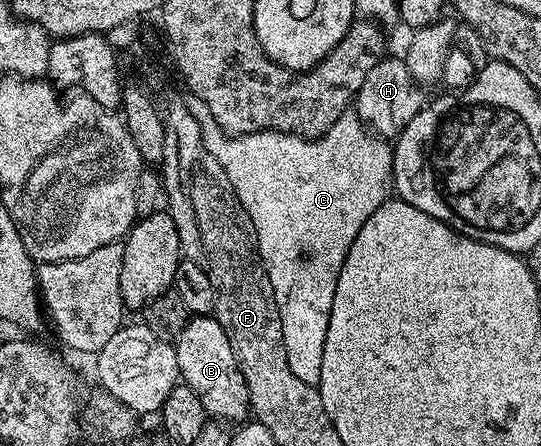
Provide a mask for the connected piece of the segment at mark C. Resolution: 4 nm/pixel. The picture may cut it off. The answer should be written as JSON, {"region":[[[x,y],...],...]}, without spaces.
{"region":[[[186,96],[185,102],[193,121],[201,125],[203,140],[213,157],[225,169],[233,189],[251,218],[255,239],[259,243],[259,259],[273,285],[289,369],[305,385],[318,387],[321,381],[321,353],[325,353],[325,333],[329,329],[329,313],[333,309],[333,293],[341,265],[353,245],[353,237],[377,213],[377,209],[393,191],[393,147],[388,140],[368,131],[354,110],[347,110],[333,124],[328,134],[318,139],[302,139],[285,131],[258,131],[252,135],[228,135],[213,121],[209,105],[201,97]]]}

